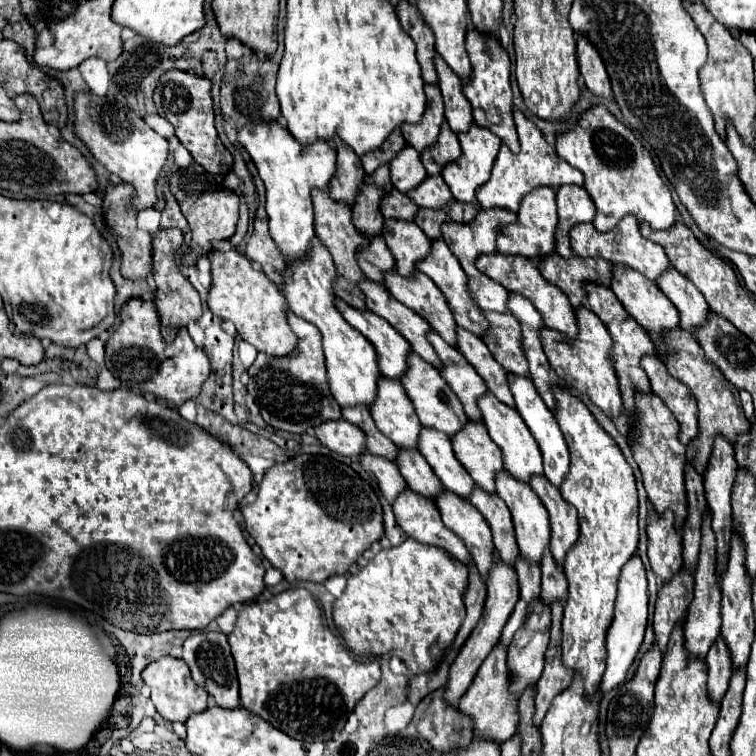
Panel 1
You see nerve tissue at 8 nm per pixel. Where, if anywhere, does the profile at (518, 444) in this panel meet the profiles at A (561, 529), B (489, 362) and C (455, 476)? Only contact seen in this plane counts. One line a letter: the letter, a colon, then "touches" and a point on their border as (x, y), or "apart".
A: touches (536, 477)
B: touches (501, 400)
C: apart

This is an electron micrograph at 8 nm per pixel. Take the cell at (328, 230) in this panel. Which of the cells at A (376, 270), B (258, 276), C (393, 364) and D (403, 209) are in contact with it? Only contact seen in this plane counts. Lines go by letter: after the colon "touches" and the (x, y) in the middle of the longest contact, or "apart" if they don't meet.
A: touches (358, 261)
B: apart
C: touches (350, 305)
D: apart

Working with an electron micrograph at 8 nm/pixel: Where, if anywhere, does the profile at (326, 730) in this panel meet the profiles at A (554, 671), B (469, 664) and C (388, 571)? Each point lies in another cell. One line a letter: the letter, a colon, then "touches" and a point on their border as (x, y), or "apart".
A: apart
B: apart
C: touches (345, 644)

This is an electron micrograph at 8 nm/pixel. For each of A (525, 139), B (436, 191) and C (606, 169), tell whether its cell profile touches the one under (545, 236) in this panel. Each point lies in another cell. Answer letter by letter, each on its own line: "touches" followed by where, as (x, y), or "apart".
A: touches (530, 193)
B: apart
C: apart

